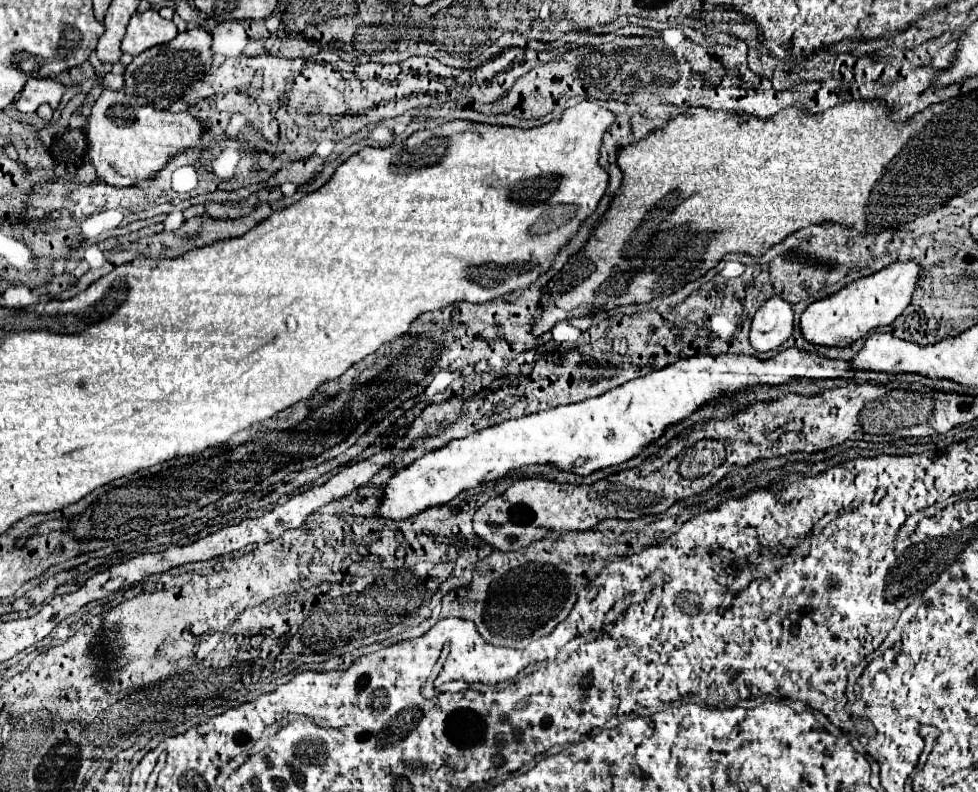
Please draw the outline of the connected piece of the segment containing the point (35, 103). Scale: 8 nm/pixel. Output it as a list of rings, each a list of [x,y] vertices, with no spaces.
[[[33,79],[33,81],[27,83],[27,87],[23,89],[23,95],[17,99],[15,107],[17,107],[17,111],[21,111],[21,113],[35,113],[35,109],[37,109],[41,103],[49,103],[51,109],[57,111],[63,93],[65,93],[65,89],[61,87],[59,81],[53,81],[53,79],[37,81],[37,79]]]

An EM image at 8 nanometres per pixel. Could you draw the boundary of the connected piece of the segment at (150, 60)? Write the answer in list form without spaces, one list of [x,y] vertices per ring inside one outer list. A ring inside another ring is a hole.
[[[195,27],[191,31],[179,33],[171,43],[151,47],[143,55],[137,55],[125,71],[125,93],[135,95],[139,103],[151,105],[155,109],[169,109],[177,99],[183,97],[189,85],[199,81],[209,73],[213,63],[213,37],[203,27]],[[197,77],[197,79],[195,79]]]

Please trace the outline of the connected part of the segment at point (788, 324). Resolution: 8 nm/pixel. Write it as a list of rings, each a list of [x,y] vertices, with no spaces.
[[[771,297],[751,321],[749,343],[755,351],[773,351],[793,333],[793,305],[781,297]]]

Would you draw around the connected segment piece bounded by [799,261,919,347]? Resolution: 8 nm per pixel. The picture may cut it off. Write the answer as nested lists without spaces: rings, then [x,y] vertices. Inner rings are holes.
[[[897,261],[875,275],[857,279],[855,283],[843,287],[839,293],[811,303],[801,315],[801,323],[799,323],[801,335],[805,337],[805,341],[813,345],[849,347],[871,329],[891,325],[903,313],[907,303],[911,303],[917,275],[919,275],[919,265],[915,261],[909,263]]]

